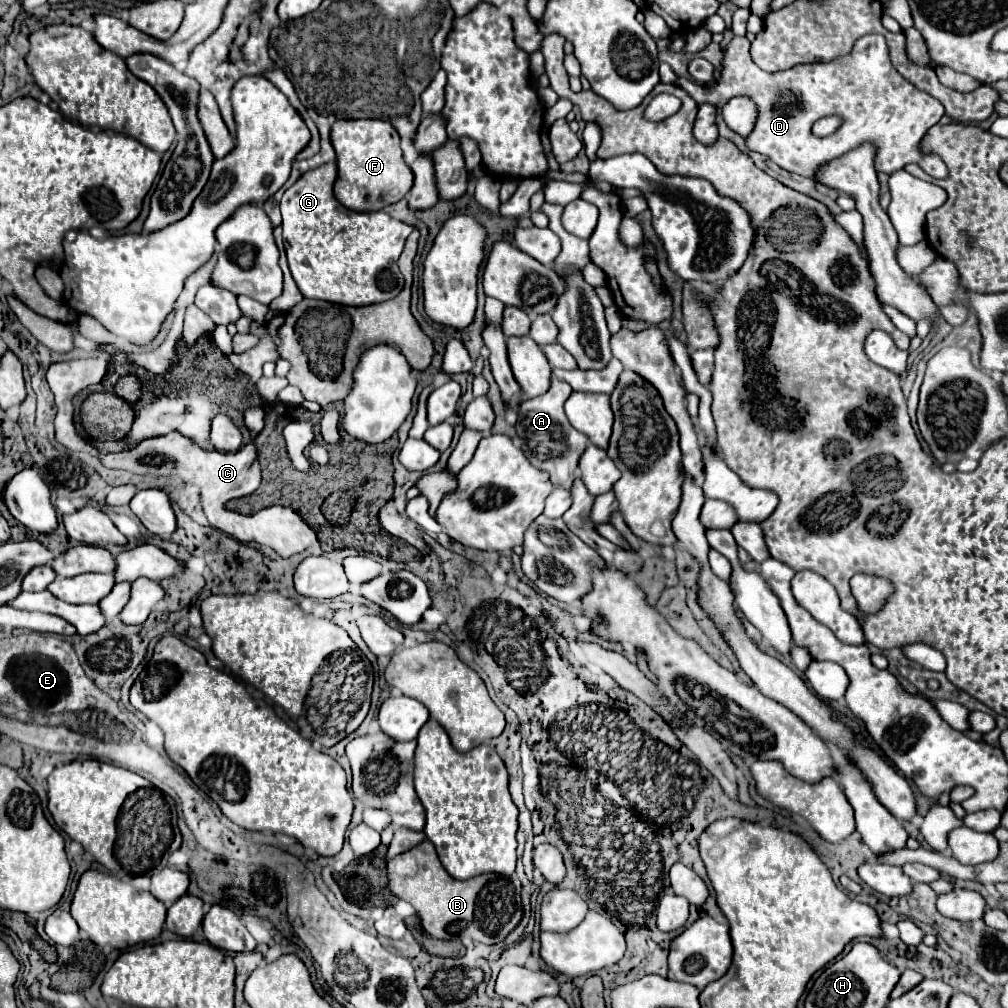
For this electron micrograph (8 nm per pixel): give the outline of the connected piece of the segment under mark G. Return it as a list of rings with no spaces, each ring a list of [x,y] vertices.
[[[335,162],[309,170],[281,198],[283,244],[293,280],[303,298],[345,306],[369,306],[391,300],[403,288],[397,258],[413,228],[385,212],[347,210],[333,196],[335,176]]]

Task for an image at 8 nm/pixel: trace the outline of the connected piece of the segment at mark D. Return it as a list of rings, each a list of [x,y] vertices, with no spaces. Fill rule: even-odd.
[[[871,34],[861,38],[845,58],[801,64],[783,72],[765,72],[751,60],[749,40],[733,38],[721,60],[723,68],[719,82],[713,86],[699,86],[687,78],[677,78],[677,86],[681,86],[697,104],[711,104],[715,108],[725,106],[735,96],[749,96],[757,104],[757,122],[745,138],[747,148],[765,154],[789,172],[813,178],[823,162],[839,158],[861,142],[873,142],[877,146],[877,172],[893,174],[905,164],[915,162],[929,176],[947,178],[945,162],[937,154],[925,154],[921,150],[923,136],[945,114],[943,104],[903,78],[891,64],[887,50],[885,38]],[[781,92],[793,96],[789,106],[779,106],[777,98]],[[825,116],[839,116],[843,120],[839,134],[819,138],[811,132],[813,122]]]

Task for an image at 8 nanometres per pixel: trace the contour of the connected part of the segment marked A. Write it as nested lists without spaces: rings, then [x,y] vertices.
[[[551,376],[551,388],[539,396],[531,398],[519,404],[517,408],[517,440],[521,444],[523,454],[529,458],[529,462],[545,472],[549,472],[551,482],[559,484],[563,488],[571,488],[573,482],[573,472],[577,466],[579,456],[587,448],[587,438],[585,434],[577,432],[573,426],[569,426],[569,420],[565,416],[563,404],[571,394],[571,386],[555,376]]]

